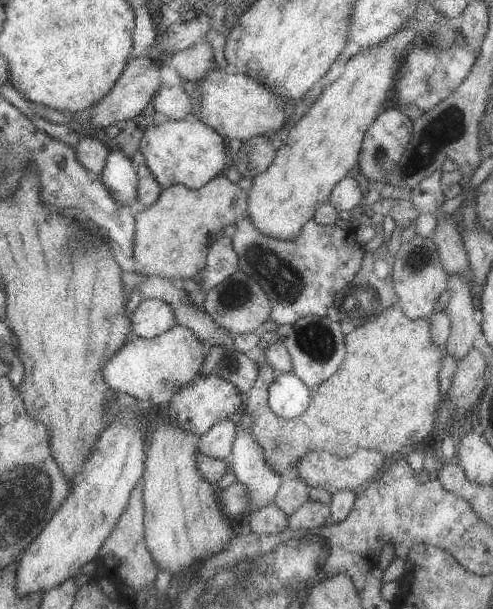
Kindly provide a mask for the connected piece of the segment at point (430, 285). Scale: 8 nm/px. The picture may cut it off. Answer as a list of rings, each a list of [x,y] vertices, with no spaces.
[[[412,236],[408,242],[400,244],[392,264],[394,264],[392,266],[392,288],[398,296],[396,308],[400,308],[402,314],[408,320],[428,320],[428,324],[430,324],[430,342],[438,348],[444,348],[444,344],[450,336],[450,318],[444,310],[434,314],[434,306],[436,306],[438,296],[442,296],[442,292],[446,290],[448,274],[442,270],[440,262],[438,262],[436,246],[432,244],[430,238]]]

